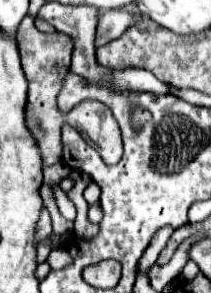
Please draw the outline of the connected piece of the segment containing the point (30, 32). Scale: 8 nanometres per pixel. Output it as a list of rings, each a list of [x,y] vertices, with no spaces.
[[[25,16],[25,20],[19,26],[17,32],[17,44],[21,52],[21,66],[25,72],[25,78],[29,82],[29,98],[27,98],[27,126],[33,132],[35,140],[39,142],[43,166],[51,166],[59,162],[61,158],[61,126],[65,124],[65,118],[53,118],[53,112],[57,112],[55,96],[61,90],[61,82],[69,70],[69,54],[73,50],[73,44],[69,36],[61,32],[39,32],[33,24],[31,16]]]

